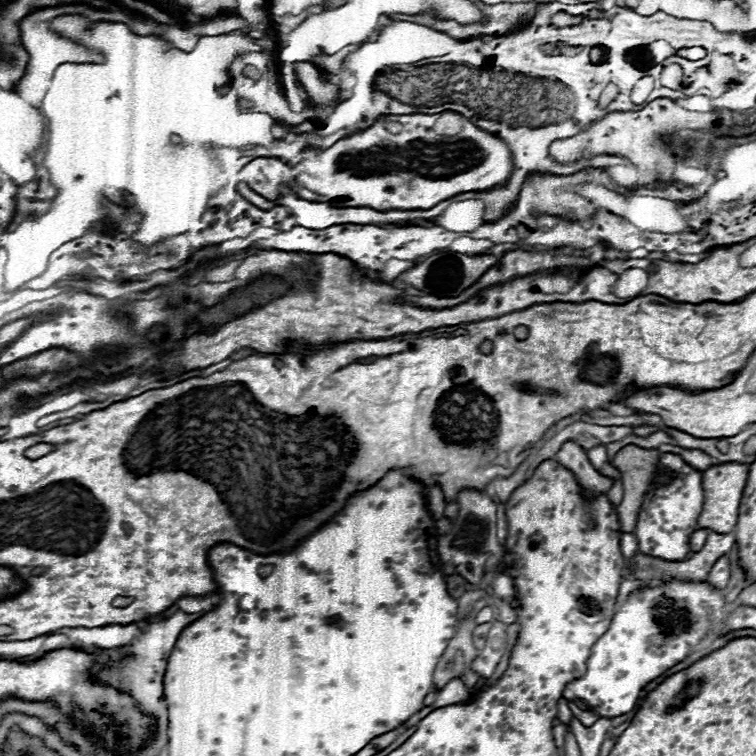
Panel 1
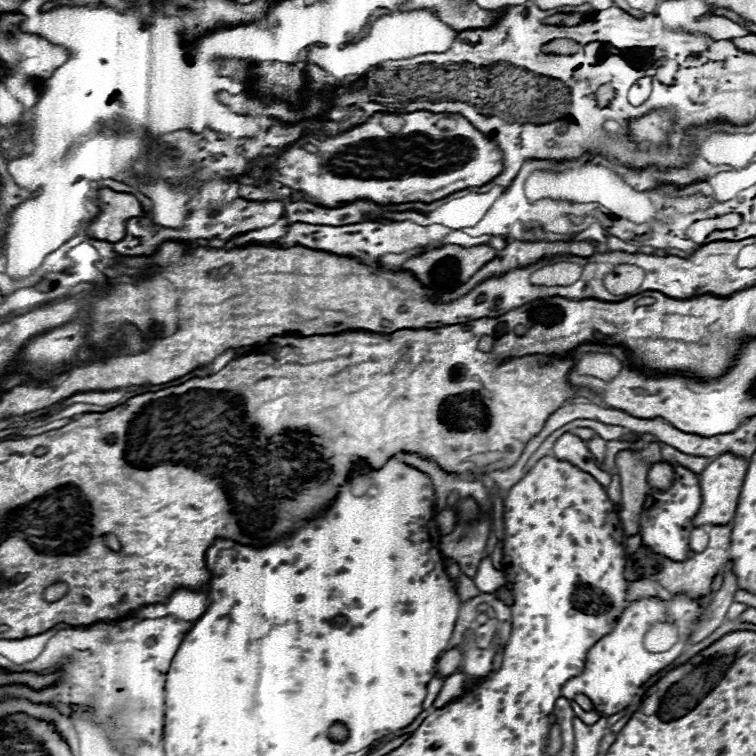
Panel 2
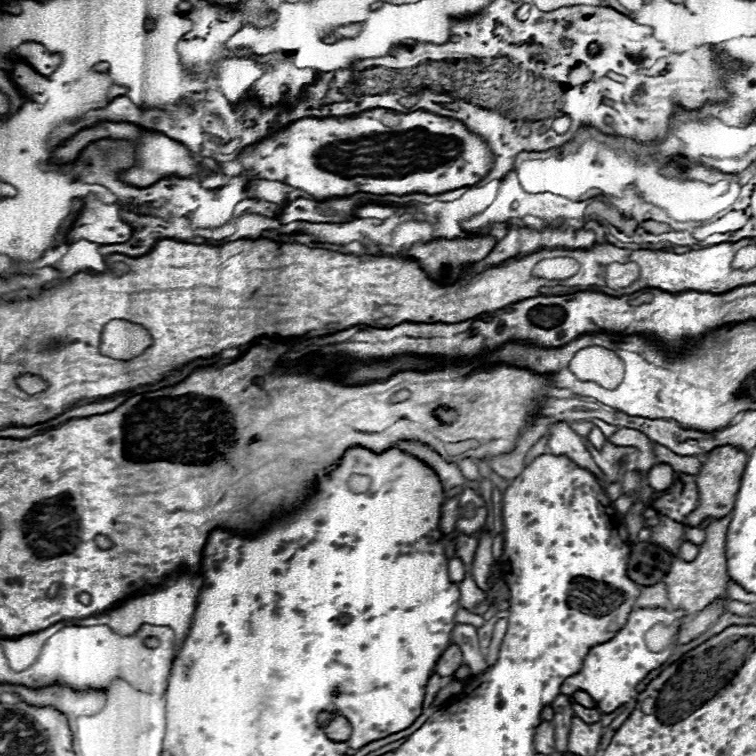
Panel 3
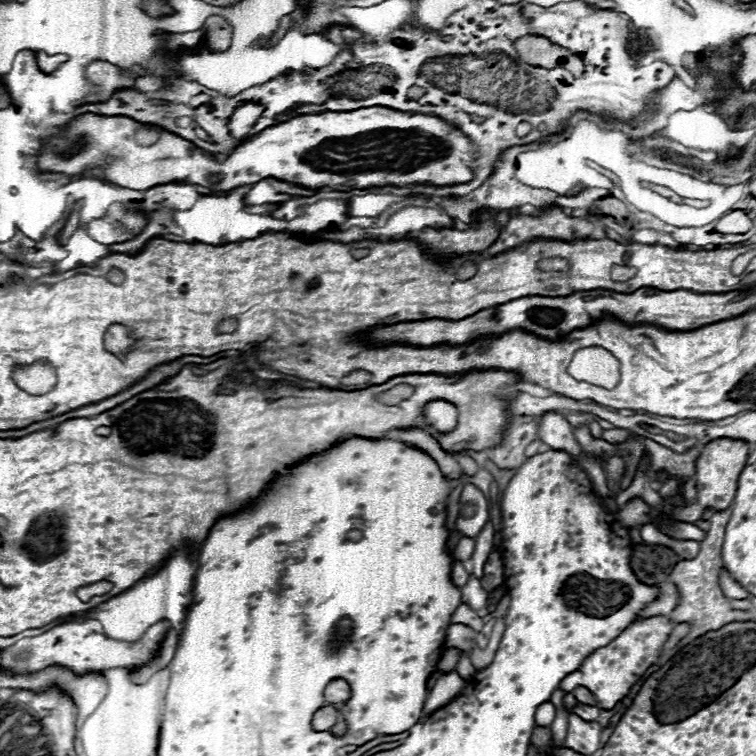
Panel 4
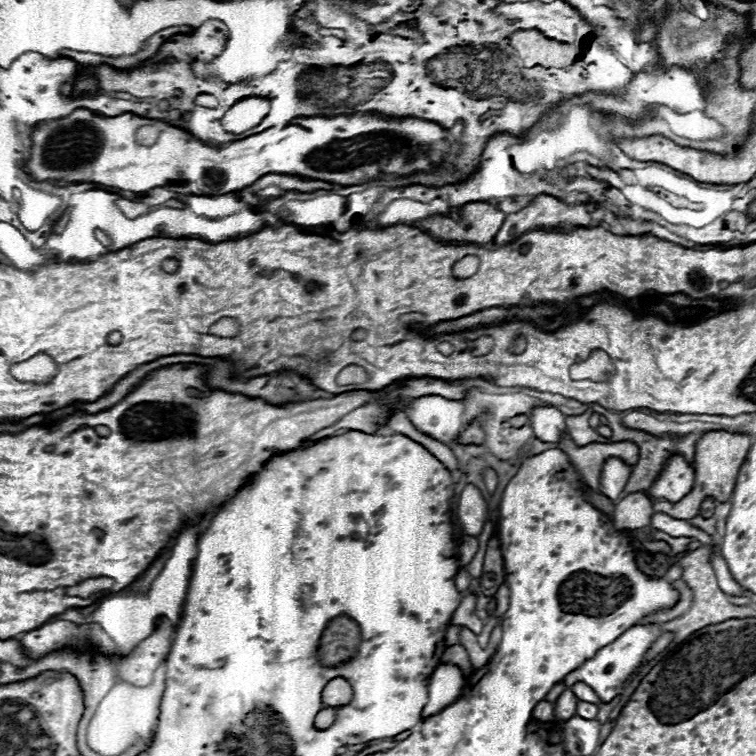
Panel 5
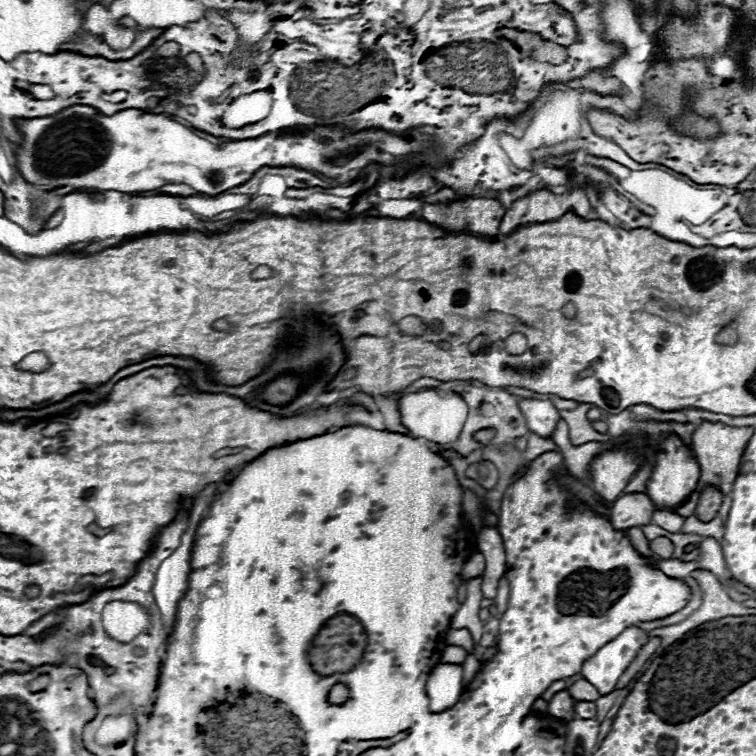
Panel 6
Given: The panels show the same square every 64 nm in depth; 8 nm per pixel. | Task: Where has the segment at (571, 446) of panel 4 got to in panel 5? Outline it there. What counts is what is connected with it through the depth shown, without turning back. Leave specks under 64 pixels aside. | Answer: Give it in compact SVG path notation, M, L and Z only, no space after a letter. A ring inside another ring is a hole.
M540 406L532 412L532 428L538 440L558 444L566 432L566 418L554 406Z

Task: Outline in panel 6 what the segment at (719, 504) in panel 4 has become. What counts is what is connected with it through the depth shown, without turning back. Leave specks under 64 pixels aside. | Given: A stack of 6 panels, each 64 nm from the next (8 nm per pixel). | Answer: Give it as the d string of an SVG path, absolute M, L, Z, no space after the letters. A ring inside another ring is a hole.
M704 422L698 426L698 430L694 432L692 436L692 454L700 466L700 480L696 484L696 490L676 508L670 508L674 514L678 516L692 516L694 510L696 510L696 504L698 504L698 498L700 498L700 492L706 488L706 486L714 486L718 488L722 494L728 494L732 490L732 484L738 476L738 468L740 468L740 460L744 456L744 450L750 442L754 434L754 428L752 426L742 426L742 428L734 428L734 426L726 426L726 424L720 424L720 422Z

